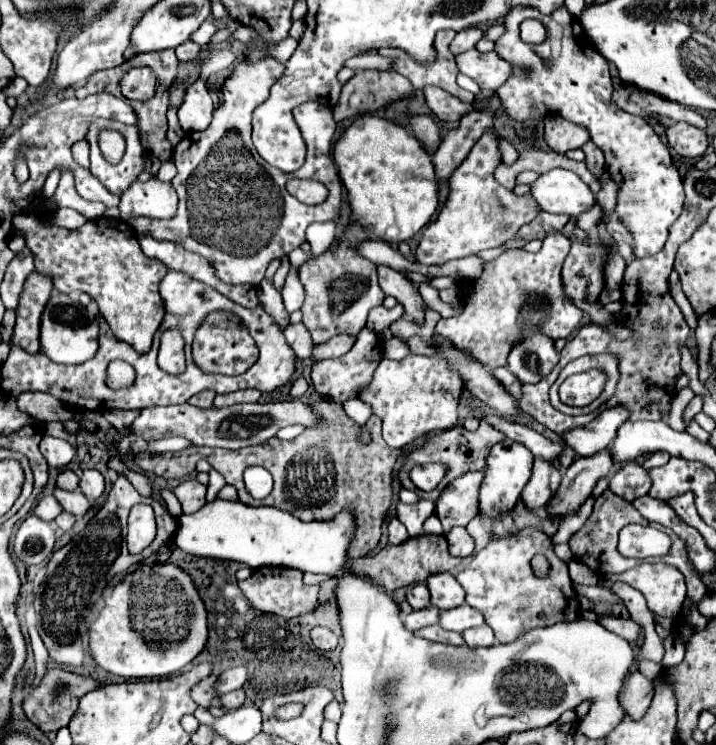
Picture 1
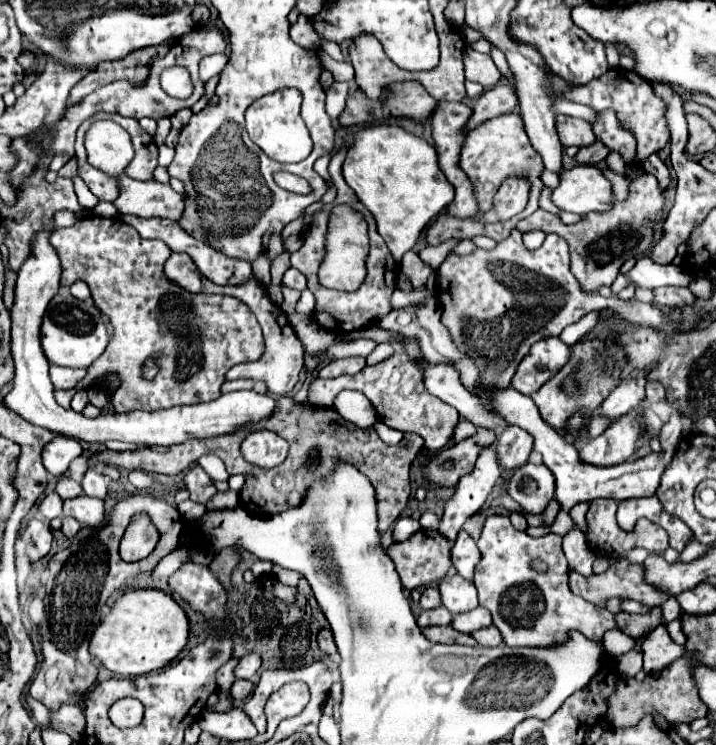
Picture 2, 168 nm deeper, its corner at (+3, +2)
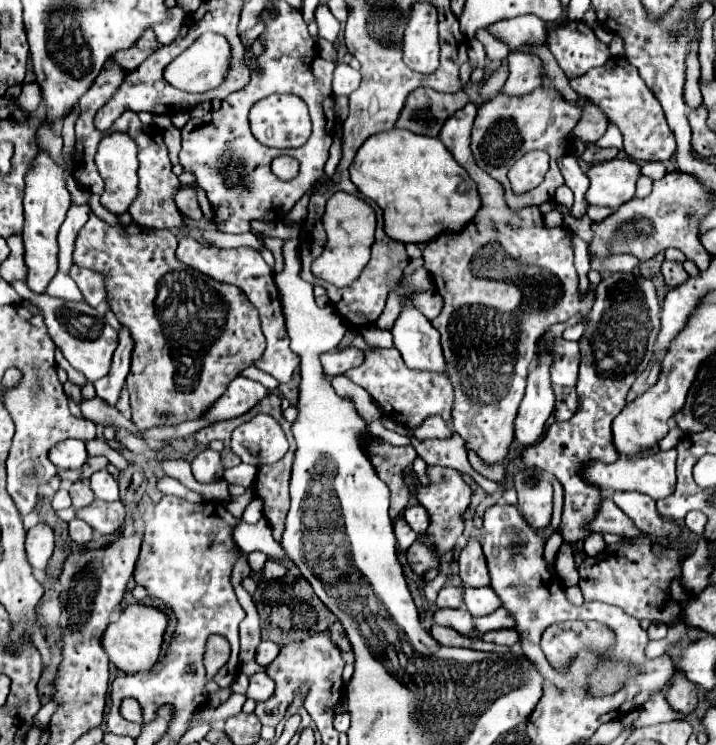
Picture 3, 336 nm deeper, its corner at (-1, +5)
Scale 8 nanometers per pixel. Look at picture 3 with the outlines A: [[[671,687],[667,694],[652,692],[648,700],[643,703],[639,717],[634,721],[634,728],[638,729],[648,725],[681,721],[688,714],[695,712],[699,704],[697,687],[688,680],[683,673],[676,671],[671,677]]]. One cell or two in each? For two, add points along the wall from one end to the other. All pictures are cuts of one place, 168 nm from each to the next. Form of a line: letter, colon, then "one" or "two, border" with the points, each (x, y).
A: two, border (665, 696), (666, 702), (674, 709), (680, 711), (685, 717)

